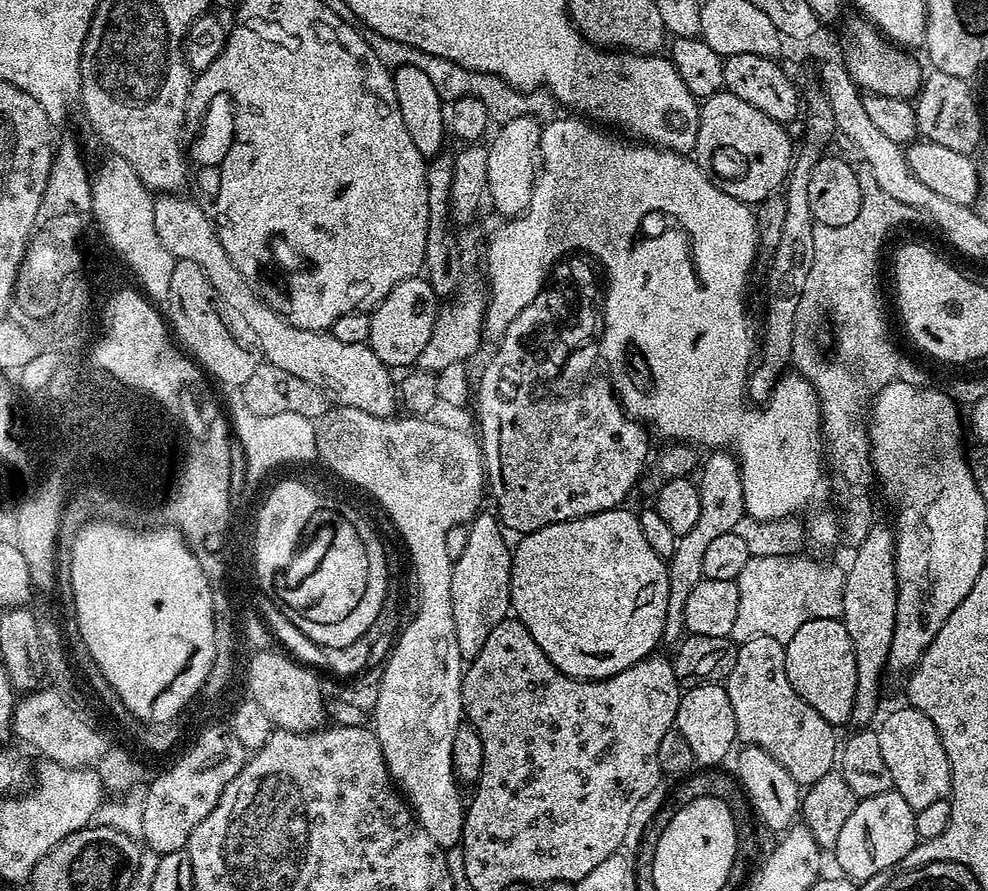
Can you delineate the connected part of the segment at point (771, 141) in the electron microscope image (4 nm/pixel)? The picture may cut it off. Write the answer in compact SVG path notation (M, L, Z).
M727 90L719 92L700 104L700 121L694 149L695 162L717 188L730 194L730 198L738 198L744 204L756 206L787 181L788 172L792 169L794 146L792 150L792 140L784 128L787 127L781 121L762 114L758 106L750 106L750 102L738 98L738 94Z

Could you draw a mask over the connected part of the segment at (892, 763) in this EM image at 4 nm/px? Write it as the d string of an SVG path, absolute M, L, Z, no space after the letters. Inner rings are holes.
M903 707L894 709L884 721L881 719L875 731L882 758L890 770L894 791L902 794L911 808L919 810L945 799L951 793L950 762L946 758L946 750L942 750L942 738L938 738L938 730L934 730L934 722L916 708Z

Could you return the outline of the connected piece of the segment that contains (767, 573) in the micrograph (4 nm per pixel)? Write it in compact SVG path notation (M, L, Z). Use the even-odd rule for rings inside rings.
M805 554L795 556L751 556L735 580L738 586L738 619L731 639L745 644L752 636L774 638L785 645L806 622L814 618L842 617L845 569L819 564Z

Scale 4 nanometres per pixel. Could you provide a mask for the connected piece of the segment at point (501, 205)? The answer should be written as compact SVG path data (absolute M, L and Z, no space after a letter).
M535 115L519 116L518 118L510 118L510 122L499 125L495 129L496 137L492 141L487 141L488 157L486 158L486 186L488 187L486 196L496 207L496 212L500 218L511 218L518 216L528 208L530 202L530 194L536 185L538 175L538 161L541 159L540 150L540 133L542 131L541 121L536 121Z

